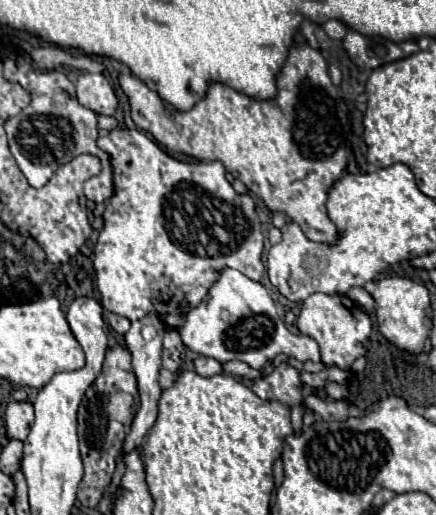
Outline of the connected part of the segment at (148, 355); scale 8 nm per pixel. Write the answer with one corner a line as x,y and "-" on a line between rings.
148,313
146,317
138,319
132,323
130,331
124,335
126,337
126,347
130,349
132,353
132,367
134,367
134,373
136,373
136,379
138,379
138,393
140,393
140,409
136,413
136,419
132,423
132,429
130,433
126,435
126,441
124,441
124,455
134,451
136,447
142,445
144,437
148,435
150,427
156,423
158,419
158,401
160,401
160,395
162,395
162,387
158,383
158,371
160,371
160,355
162,355
162,337
164,337
164,323
160,319
158,313

